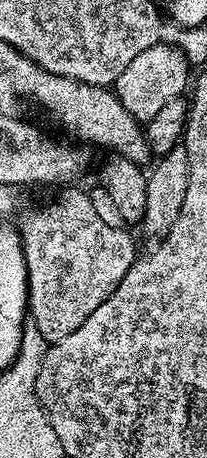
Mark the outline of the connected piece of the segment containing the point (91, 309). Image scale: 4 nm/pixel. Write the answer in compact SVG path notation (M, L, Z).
M66 191L59 197L55 203L50 203L47 207L42 207L30 219L30 228L21 232L22 248L26 253L26 271L30 274L30 294L28 296L28 319L36 328L40 329L40 337L44 337L47 344L59 343L64 337L68 337L68 333L76 333L76 329L80 329L80 325L84 325L84 321L88 321L88 317L92 317L92 313L96 313L99 305L104 305L104 301L108 301L110 294L116 289L116 285L120 285L120 281L124 281L124 273L130 271L130 267L134 264L136 258L136 250L134 251L134 239L129 235L129 230L122 227L114 227L108 225L96 213L96 209L92 206L89 194L82 191Z

